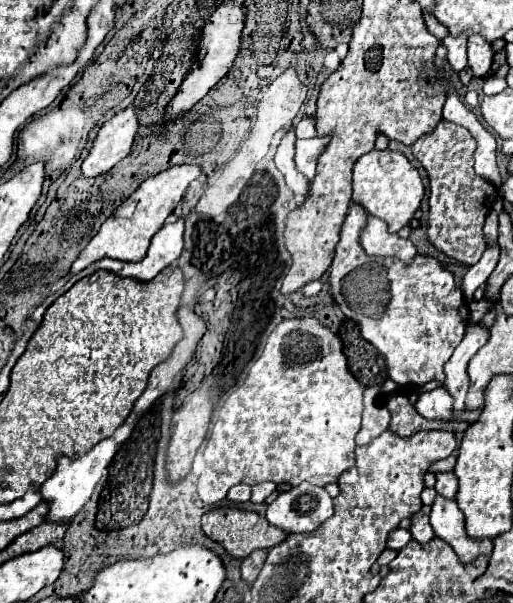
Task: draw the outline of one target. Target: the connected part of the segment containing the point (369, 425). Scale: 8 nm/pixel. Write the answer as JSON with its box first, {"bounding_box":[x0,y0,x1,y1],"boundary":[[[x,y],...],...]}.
{"bounding_box":[355,386,391,445],"boundary":[[[378,386],[367,387],[364,391],[363,425],[355,439],[357,445],[367,445],[389,429],[389,421],[391,421],[389,411],[385,407],[375,405],[375,396],[379,391]]]}

